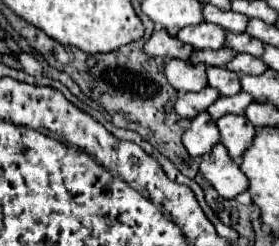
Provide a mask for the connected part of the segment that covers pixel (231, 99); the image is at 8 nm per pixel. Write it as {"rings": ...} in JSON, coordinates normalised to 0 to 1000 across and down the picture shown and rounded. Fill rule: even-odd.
{"rings":[[[857,374],[842,390],[785,390],[778,415],[742,455],[763,472],[763,488],[785,488],[806,463],[871,463],[900,415],[907,390],[885,374]]]}

